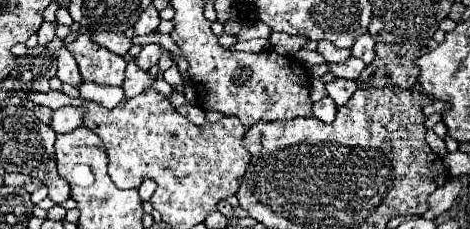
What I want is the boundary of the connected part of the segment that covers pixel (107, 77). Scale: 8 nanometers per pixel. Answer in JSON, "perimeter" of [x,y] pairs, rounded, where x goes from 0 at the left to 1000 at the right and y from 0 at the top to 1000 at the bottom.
{"perimeter":[[[168,144],[155,188],[143,188],[143,214],[160,249],[177,354],[206,371],[262,371],[270,266],[206,197],[185,144]]]}

